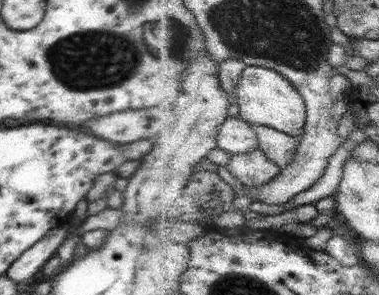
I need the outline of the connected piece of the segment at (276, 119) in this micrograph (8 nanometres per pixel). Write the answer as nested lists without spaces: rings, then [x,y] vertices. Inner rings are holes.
[[[250,65],[237,87],[241,117],[253,125],[270,125],[299,139],[307,127],[309,107],[298,87],[280,71]]]

